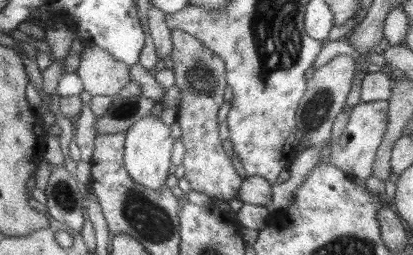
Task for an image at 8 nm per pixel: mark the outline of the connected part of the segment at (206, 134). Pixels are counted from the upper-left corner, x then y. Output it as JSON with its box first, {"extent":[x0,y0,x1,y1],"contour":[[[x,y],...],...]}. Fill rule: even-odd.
{"extent":[170,29,243,201],"contour":[[[177,29],[172,30],[170,35],[173,45],[170,56],[173,60],[174,84],[178,86],[182,96],[176,122],[180,124],[180,139],[185,146],[184,177],[190,182],[192,190],[203,192],[211,198],[223,201],[240,199],[238,194],[243,179],[235,171],[219,138],[218,112],[228,85],[225,63],[194,36]]]}

